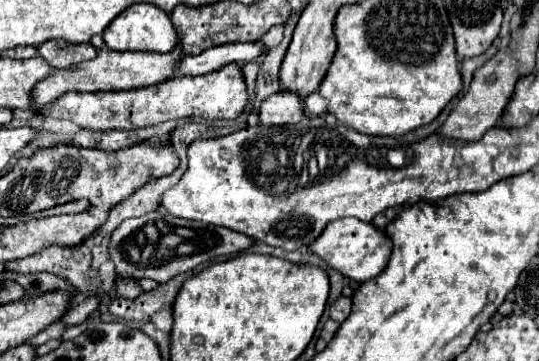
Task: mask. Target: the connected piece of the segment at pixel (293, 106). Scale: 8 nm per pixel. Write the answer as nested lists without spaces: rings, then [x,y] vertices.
[[[279,90],[265,98],[259,108],[259,122],[263,124],[293,124],[305,114],[305,98],[291,90]]]

